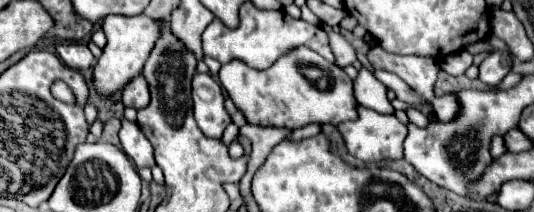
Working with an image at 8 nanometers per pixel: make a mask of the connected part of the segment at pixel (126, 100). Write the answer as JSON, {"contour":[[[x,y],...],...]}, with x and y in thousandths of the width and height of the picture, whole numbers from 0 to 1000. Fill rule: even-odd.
{"contour":[[[255,358],[243,396],[236,396],[236,415],[228,425],[228,491],[243,500],[243,509],[270,509],[281,481],[281,434],[277,434],[277,396],[266,358]]]}

